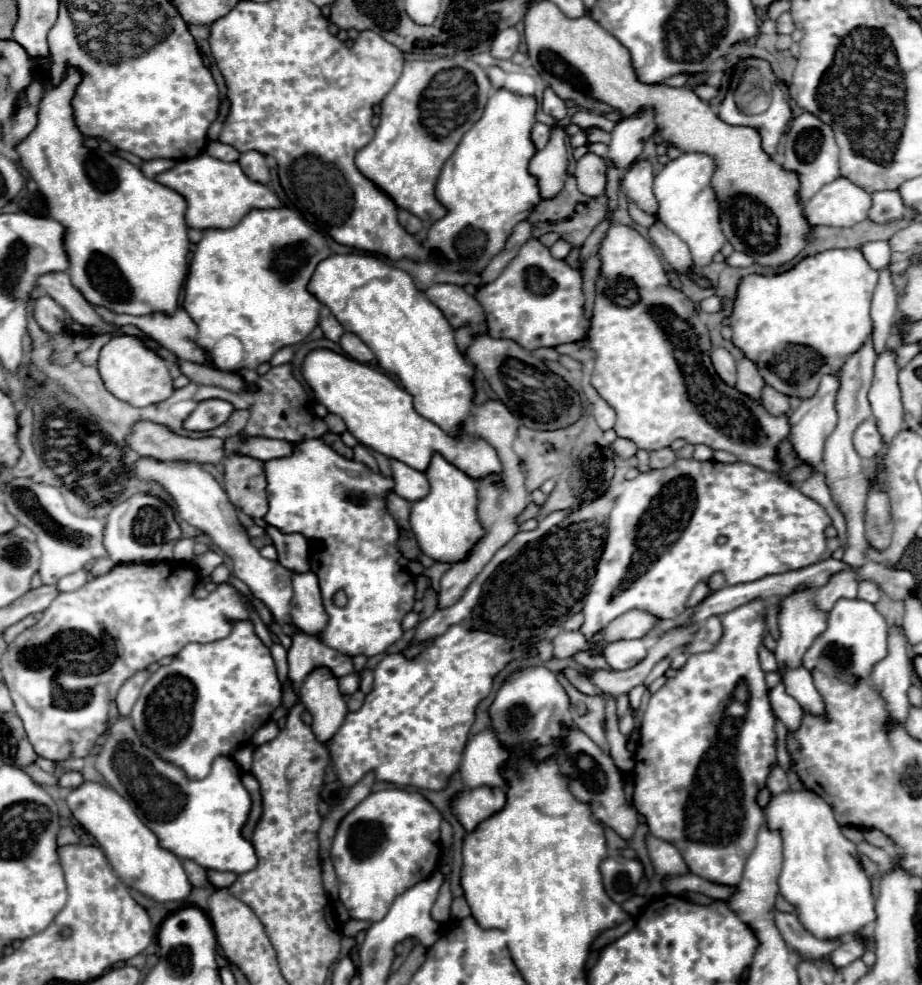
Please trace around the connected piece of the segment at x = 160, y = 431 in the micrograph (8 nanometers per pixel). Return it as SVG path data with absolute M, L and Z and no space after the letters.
M138 421L132 431L126 435L126 445L136 451L142 457L156 457L156 459L186 459L186 461L196 461L196 463L218 463L222 461L222 439L218 437L182 437L170 431L166 425L154 423L154 421Z

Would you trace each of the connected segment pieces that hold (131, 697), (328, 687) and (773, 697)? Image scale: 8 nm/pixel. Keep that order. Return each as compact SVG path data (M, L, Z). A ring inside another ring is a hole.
M140 671L120 687L120 691L116 695L116 707L118 707L118 715L120 717L128 717L130 715L130 711L132 711L136 699L138 699L146 679L148 679L148 671Z
M328 669L312 671L300 689L300 699L312 715L312 731L320 743L328 743L342 727L348 707L338 691L338 681Z
M778 683L778 685L770 691L770 703L772 703L772 709L774 709L776 717L778 717L788 729L796 729L796 727L800 725L802 707L798 705L796 699L792 699L790 695L786 695L782 683Z

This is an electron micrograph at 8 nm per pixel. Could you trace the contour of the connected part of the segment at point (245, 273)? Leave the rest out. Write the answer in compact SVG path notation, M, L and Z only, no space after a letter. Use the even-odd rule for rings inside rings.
M288 207L250 211L232 229L204 231L190 263L184 287L184 309L198 327L196 345L208 351L212 365L220 371L238 371L244 367L256 369L260 363L270 361L278 349L300 343L318 325L320 309L320 303L306 291L306 285L316 265L330 253L324 235L314 231Z

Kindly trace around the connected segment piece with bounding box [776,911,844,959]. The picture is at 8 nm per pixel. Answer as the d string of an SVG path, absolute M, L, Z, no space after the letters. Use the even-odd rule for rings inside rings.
M776 913L776 925L786 941L786 945L796 951L800 957L824 957L832 953L844 939L818 939L810 935L794 913Z

